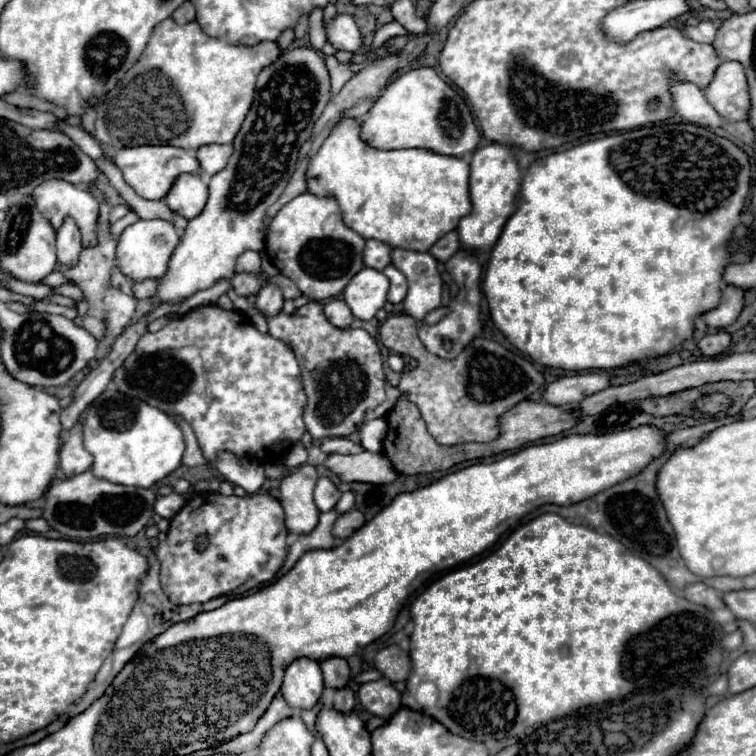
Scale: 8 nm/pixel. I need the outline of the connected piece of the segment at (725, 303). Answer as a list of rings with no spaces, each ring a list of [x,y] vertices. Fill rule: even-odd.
[[[726,285],[722,289],[722,297],[720,297],[720,305],[708,313],[702,313],[700,319],[710,327],[710,329],[724,329],[728,325],[732,325],[740,311],[744,307],[744,291],[736,289],[734,285]]]

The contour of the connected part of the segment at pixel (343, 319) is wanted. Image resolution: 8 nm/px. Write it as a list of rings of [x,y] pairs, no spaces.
[[[330,299],[326,305],[324,305],[324,313],[328,317],[328,321],[340,329],[346,329],[350,327],[354,315],[352,311],[348,309],[348,305],[342,301],[342,299]]]

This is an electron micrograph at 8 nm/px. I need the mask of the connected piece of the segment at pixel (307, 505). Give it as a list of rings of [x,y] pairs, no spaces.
[[[302,465],[280,481],[280,503],[286,515],[286,529],[296,537],[316,527],[316,517],[320,515],[312,499],[316,481],[318,473],[312,465]]]

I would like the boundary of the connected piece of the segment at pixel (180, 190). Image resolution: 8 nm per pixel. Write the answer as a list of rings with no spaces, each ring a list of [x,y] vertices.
[[[184,173],[176,179],[164,201],[174,213],[186,219],[198,217],[208,201],[208,185],[200,177]]]

